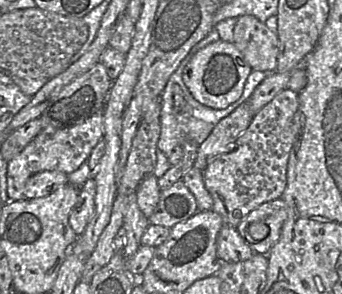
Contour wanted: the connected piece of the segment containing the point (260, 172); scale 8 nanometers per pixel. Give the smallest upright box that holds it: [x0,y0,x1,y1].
[202,88,298,228]

